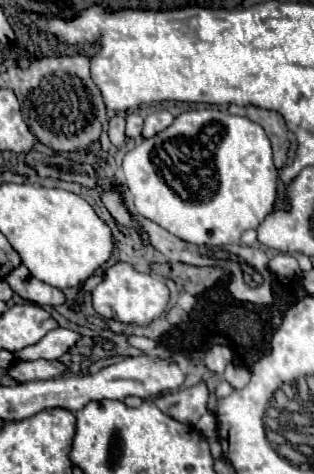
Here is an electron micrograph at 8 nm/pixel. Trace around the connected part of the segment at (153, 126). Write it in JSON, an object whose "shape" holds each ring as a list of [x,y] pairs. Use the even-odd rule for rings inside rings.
{"shape":[[[158,110],[158,112],[152,112],[144,118],[144,130],[142,130],[142,136],[144,138],[150,138],[162,130],[166,130],[170,124],[172,124],[174,116],[166,110]]]}

